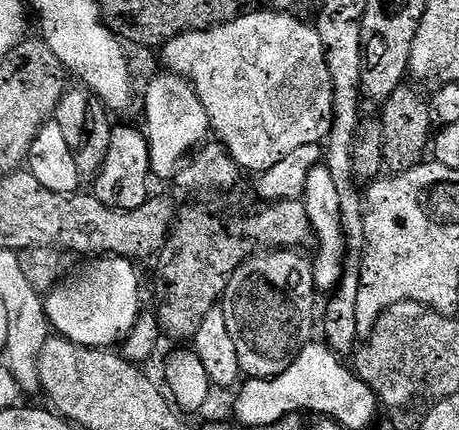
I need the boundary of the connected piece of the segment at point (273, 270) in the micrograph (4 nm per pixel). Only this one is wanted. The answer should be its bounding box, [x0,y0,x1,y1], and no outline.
[221,250,312,380]

